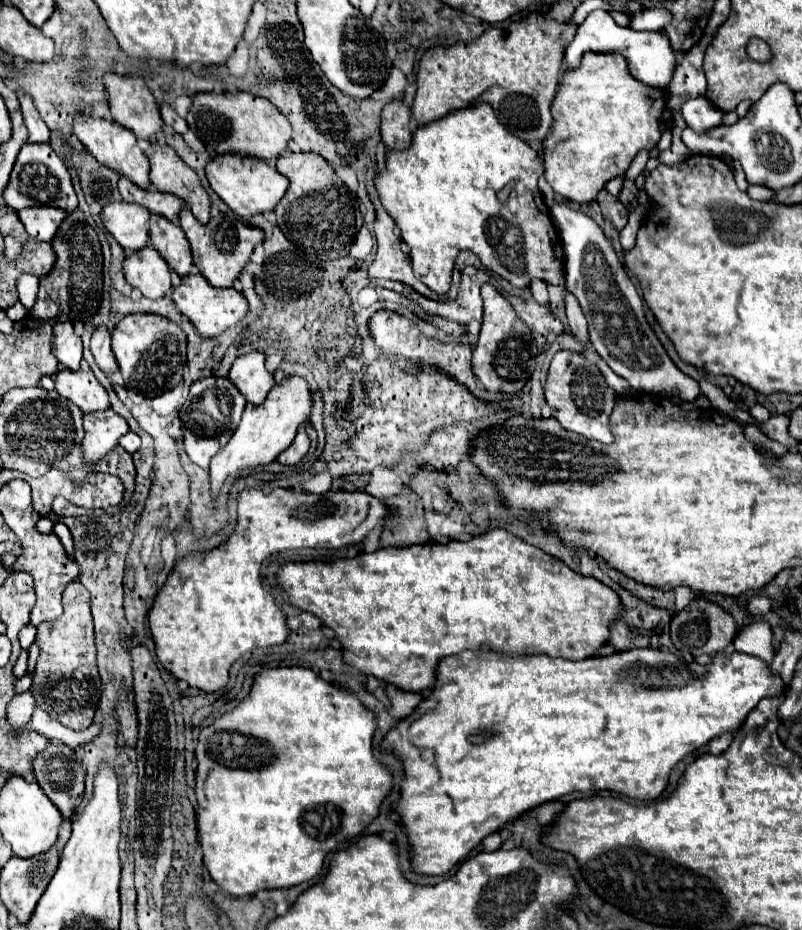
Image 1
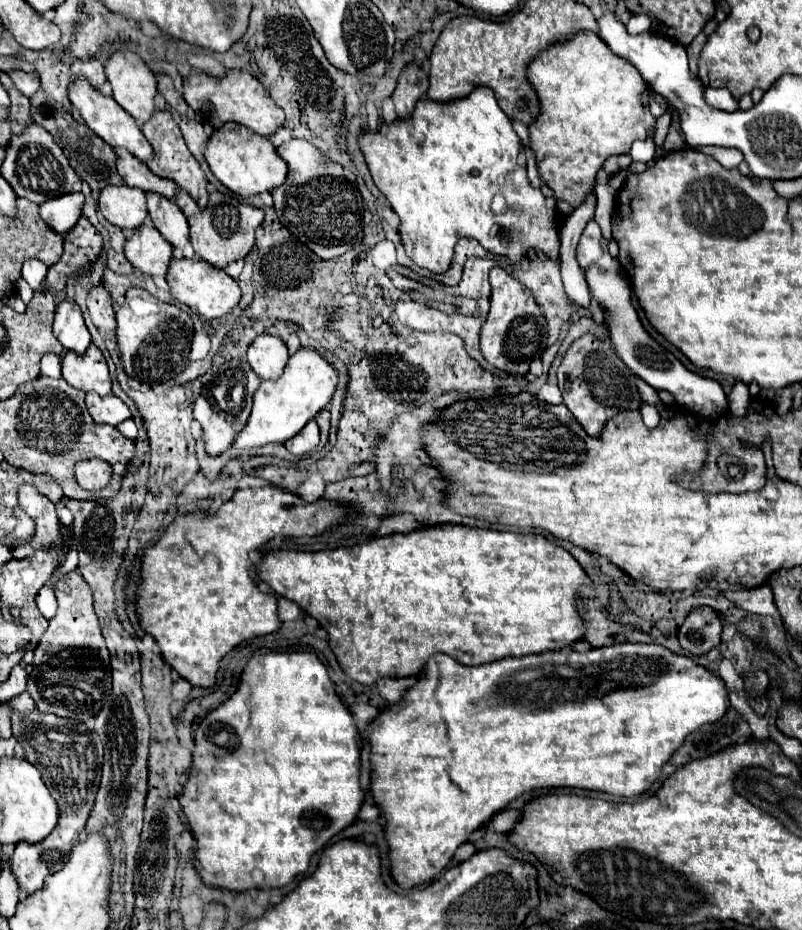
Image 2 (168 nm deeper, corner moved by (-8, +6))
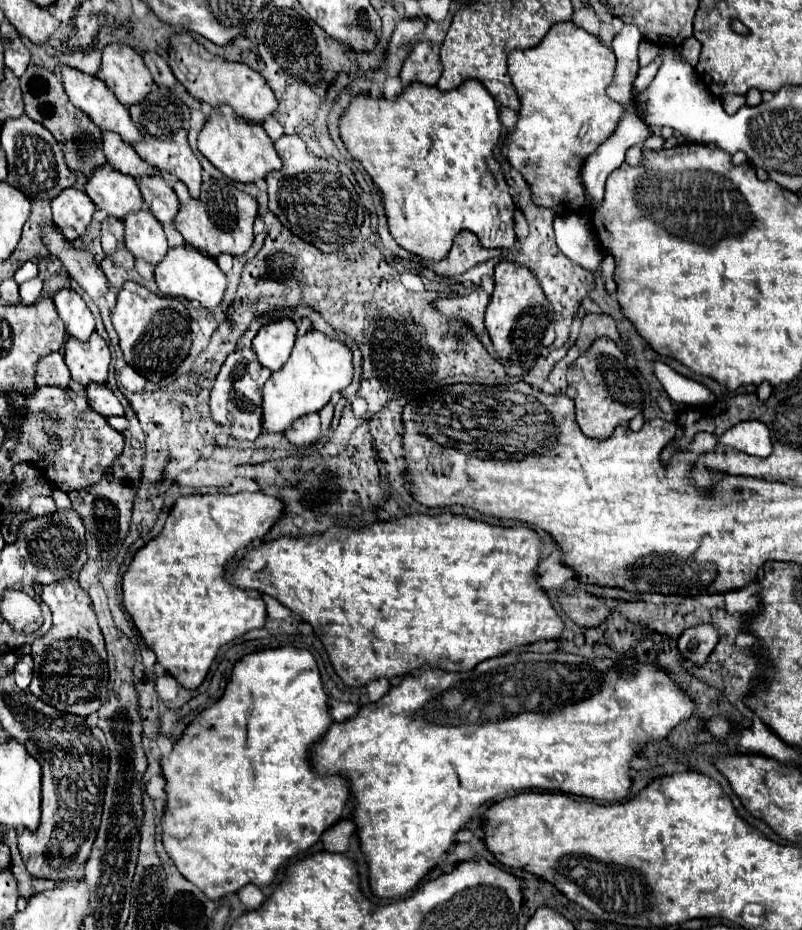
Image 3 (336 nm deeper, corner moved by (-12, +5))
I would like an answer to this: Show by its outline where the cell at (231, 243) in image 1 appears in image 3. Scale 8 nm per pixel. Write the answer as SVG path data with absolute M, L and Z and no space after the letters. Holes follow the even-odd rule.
M202 172L202 194L198 200L194 200L188 194L188 188L178 182L174 186L174 192L180 200L180 212L176 216L176 230L184 236L184 240L194 246L196 250L208 254L210 258L218 258L220 254L232 254L232 256L242 256L250 250L254 242L252 234L252 224L258 216L258 202L248 196L246 192L238 190L232 180L228 180L224 174L222 178L212 178Z

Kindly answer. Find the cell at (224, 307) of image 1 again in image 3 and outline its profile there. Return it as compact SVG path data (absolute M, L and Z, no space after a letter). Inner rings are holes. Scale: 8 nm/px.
M184 244L180 248L170 248L166 258L156 266L156 284L164 296L170 298L186 298L190 302L198 302L208 310L216 310L222 304L228 280L226 274L218 268L214 258L208 258L200 250Z

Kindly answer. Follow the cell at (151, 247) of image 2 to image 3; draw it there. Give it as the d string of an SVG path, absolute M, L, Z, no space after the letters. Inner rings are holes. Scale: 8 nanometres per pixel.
M148 210L132 212L132 216L124 222L124 230L124 244L136 258L142 258L152 266L164 260L168 252L166 234L162 224Z

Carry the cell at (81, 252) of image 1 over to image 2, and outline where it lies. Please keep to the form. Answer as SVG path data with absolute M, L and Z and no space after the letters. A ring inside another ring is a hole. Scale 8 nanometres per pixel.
M80 217L76 227L64 235L64 255L58 263L48 269L46 287L62 291L66 287L66 279L72 273L82 273L82 269L96 261L98 253L102 251L102 237L90 225L86 217Z

